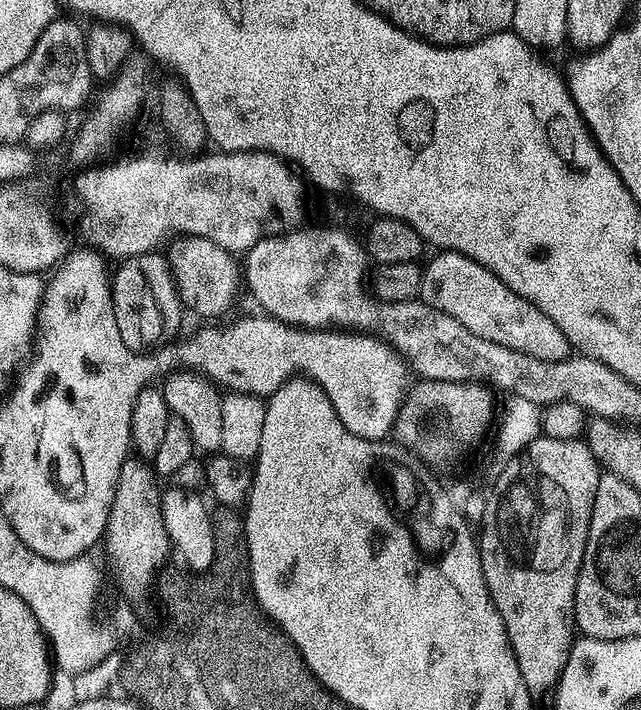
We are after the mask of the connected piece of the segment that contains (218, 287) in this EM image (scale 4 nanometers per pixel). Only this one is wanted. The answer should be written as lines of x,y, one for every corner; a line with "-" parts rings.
177,235
166,251
168,268
176,282
176,292
181,305
196,316
220,316
231,306
236,296
236,286
242,278
236,270
233,253
201,236

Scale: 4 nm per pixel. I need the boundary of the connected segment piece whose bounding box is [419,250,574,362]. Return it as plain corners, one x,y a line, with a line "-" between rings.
440,250
435,255
428,265
423,265
420,277
419,299
425,304
442,310
442,314
450,314
450,318
462,322
462,326
478,334
478,338
498,342
498,346
518,350
518,354
530,354
530,358
542,358
542,362
562,362
573,355
574,349
566,334
562,334
538,306
514,294
514,290
486,270
486,266
457,252

